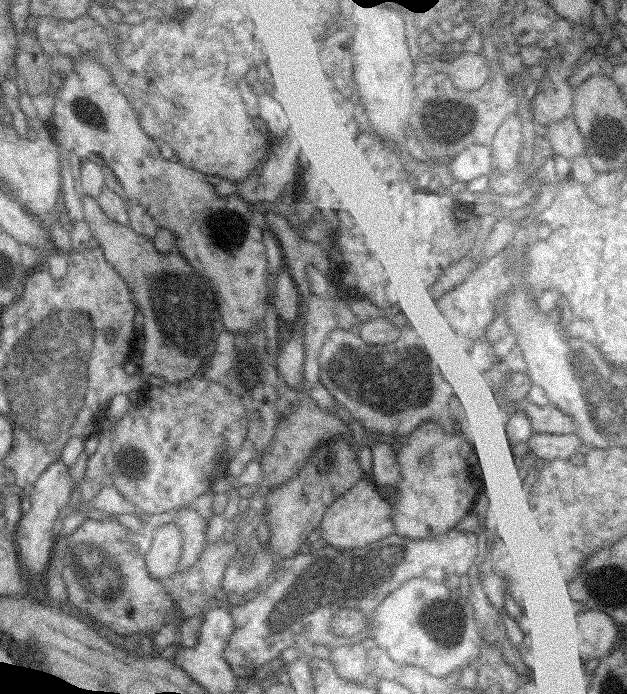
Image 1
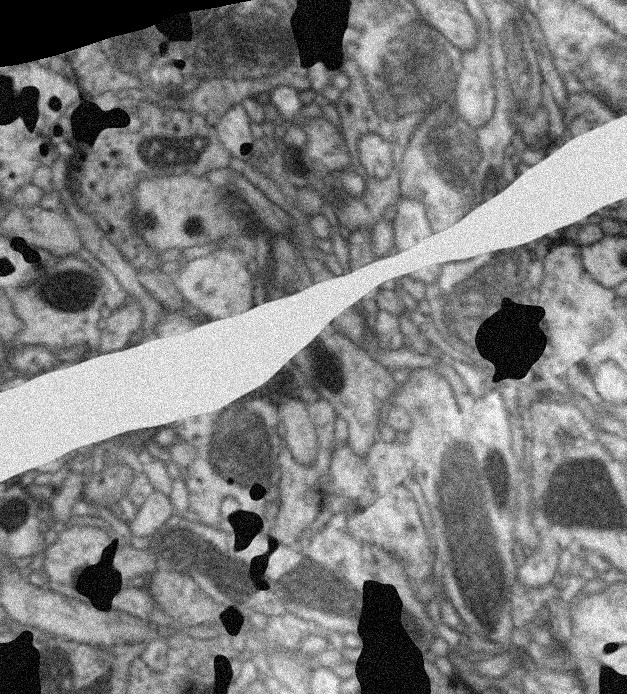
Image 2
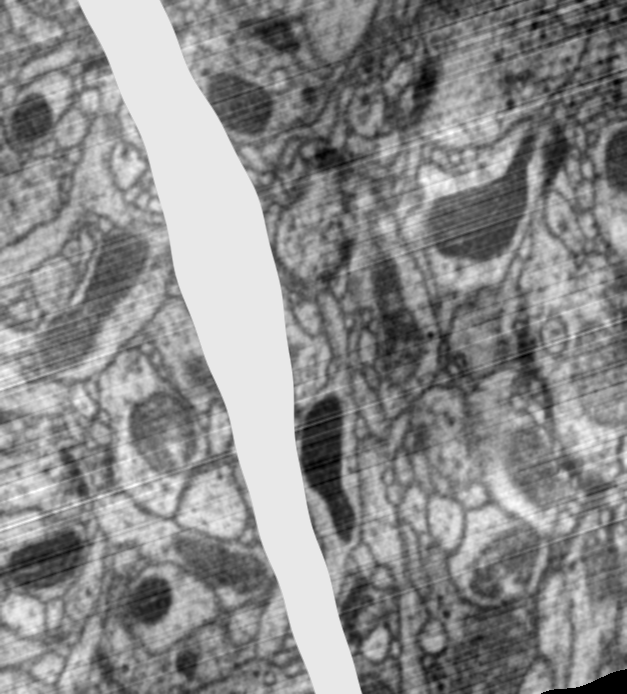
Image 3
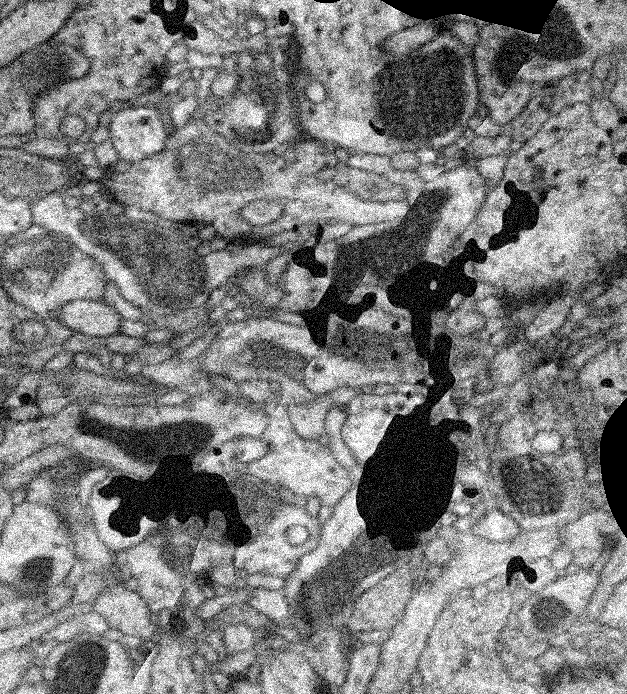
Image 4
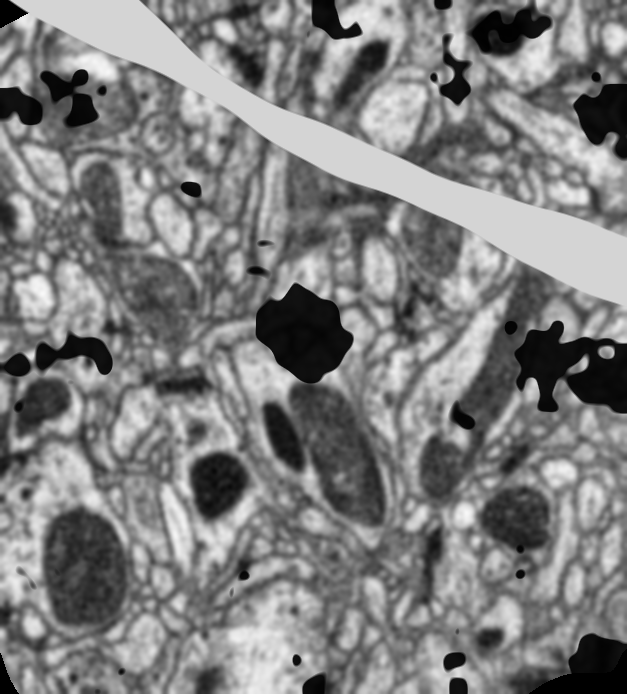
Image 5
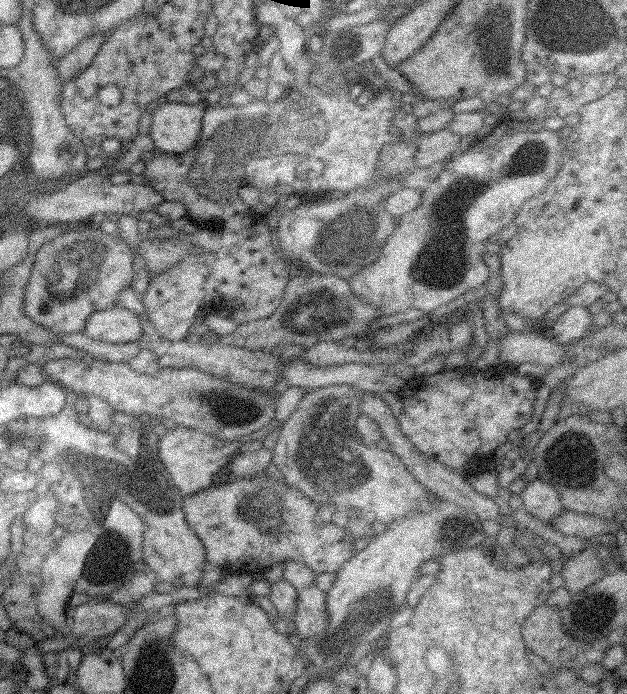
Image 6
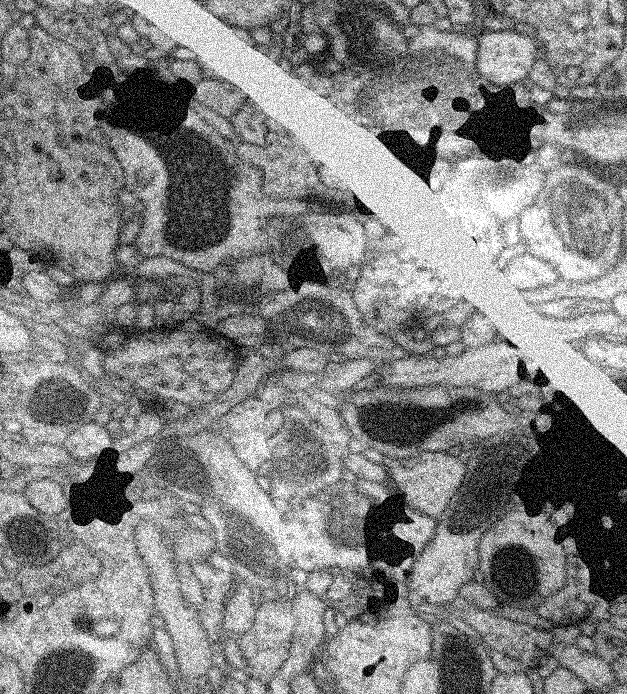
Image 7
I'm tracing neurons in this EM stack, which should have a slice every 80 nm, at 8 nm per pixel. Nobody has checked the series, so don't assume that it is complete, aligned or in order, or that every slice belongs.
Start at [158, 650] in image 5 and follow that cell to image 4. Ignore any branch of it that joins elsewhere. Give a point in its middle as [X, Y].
[509, 105]

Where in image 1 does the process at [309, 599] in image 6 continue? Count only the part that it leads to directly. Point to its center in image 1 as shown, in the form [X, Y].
[551, 419]

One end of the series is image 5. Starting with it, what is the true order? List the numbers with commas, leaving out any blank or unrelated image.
5, 2, 4, 3, 7, 6, 1

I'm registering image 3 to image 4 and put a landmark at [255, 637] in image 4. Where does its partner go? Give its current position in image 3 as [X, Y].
[43, 406]

